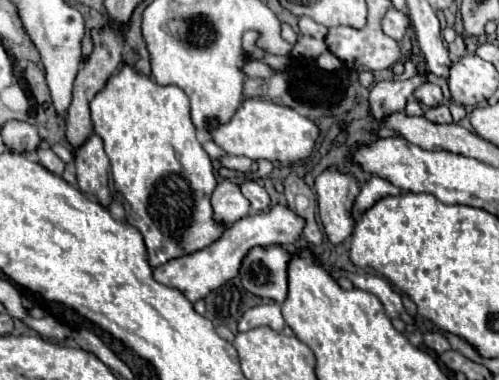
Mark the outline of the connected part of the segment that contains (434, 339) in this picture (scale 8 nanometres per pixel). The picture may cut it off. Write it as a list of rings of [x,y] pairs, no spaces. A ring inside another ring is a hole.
[[[424,334],[424,344],[430,350],[434,350],[436,354],[442,354],[442,352],[450,350],[450,342],[444,336],[440,336],[440,334]]]

